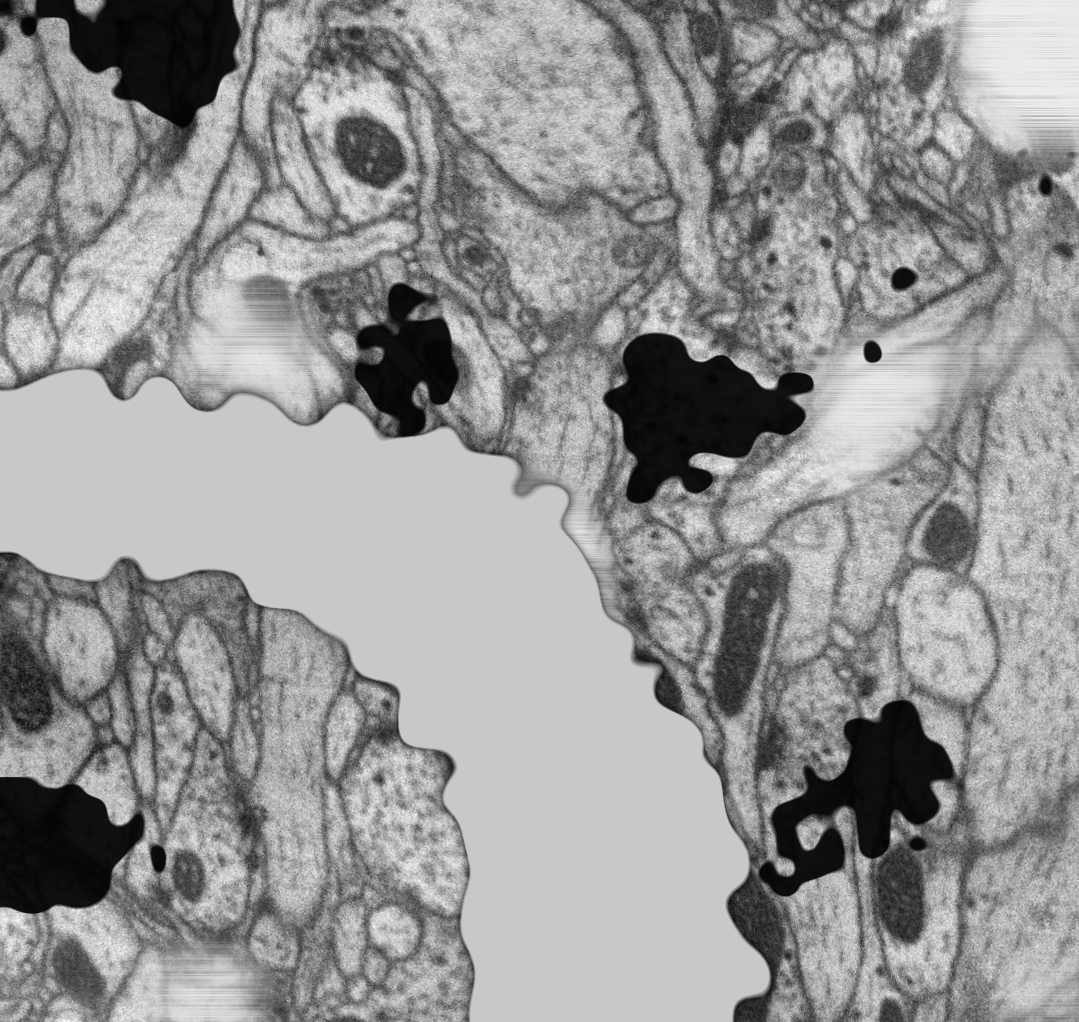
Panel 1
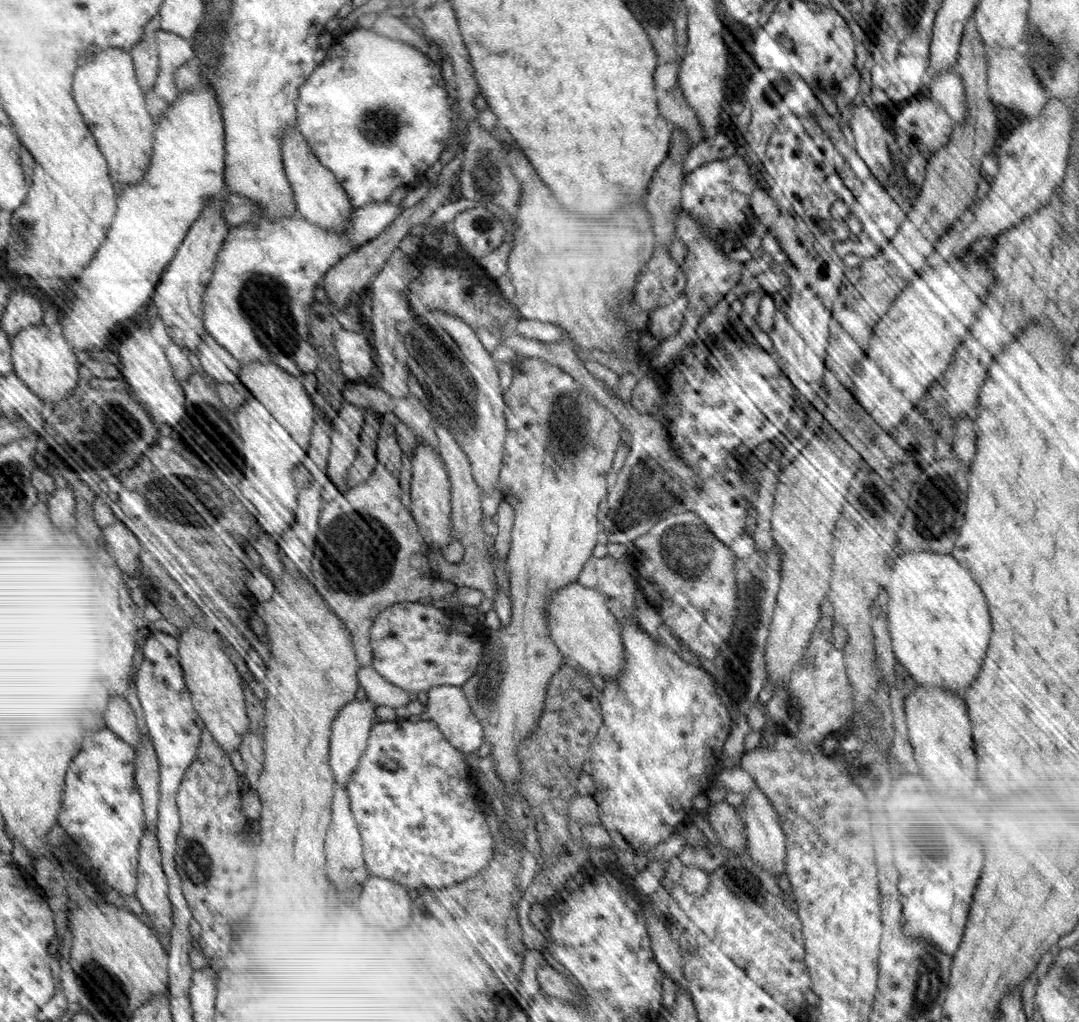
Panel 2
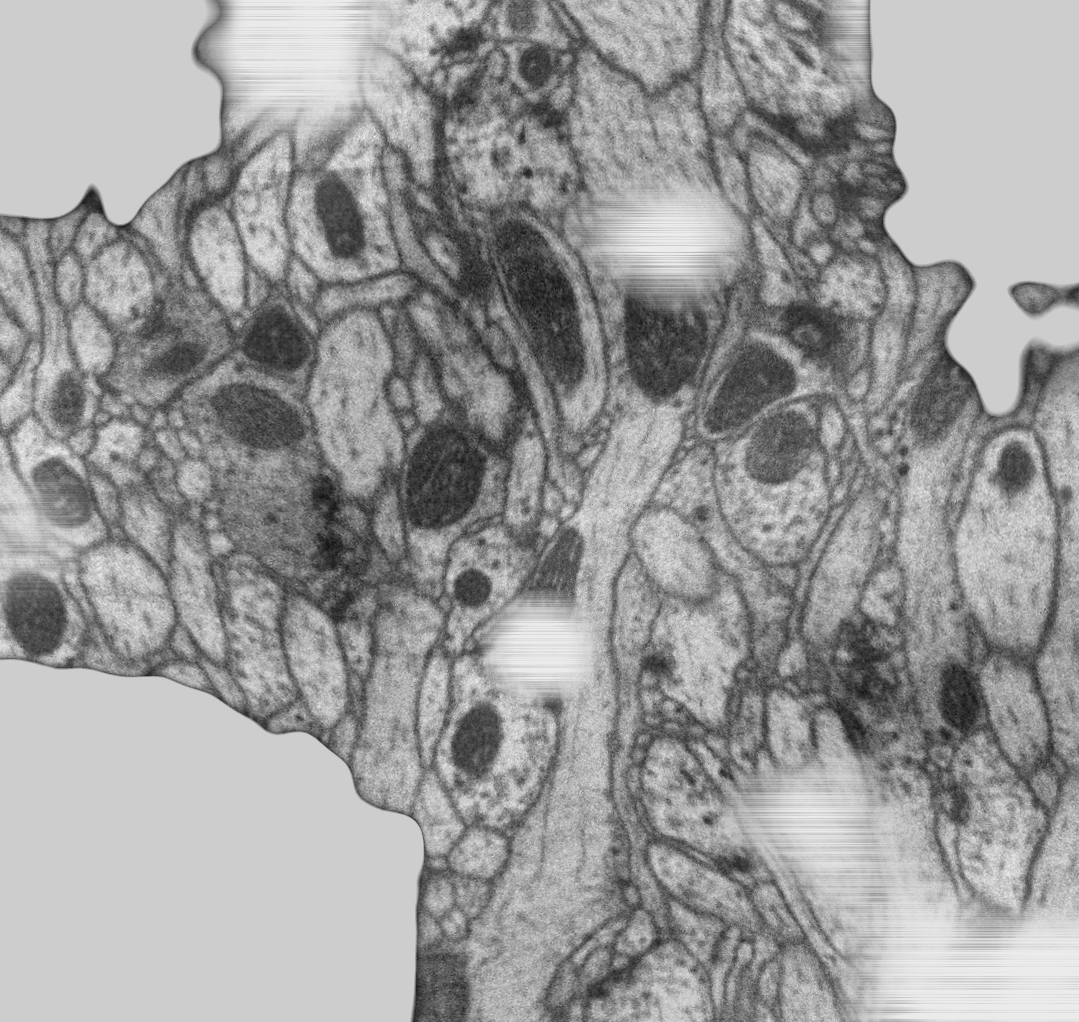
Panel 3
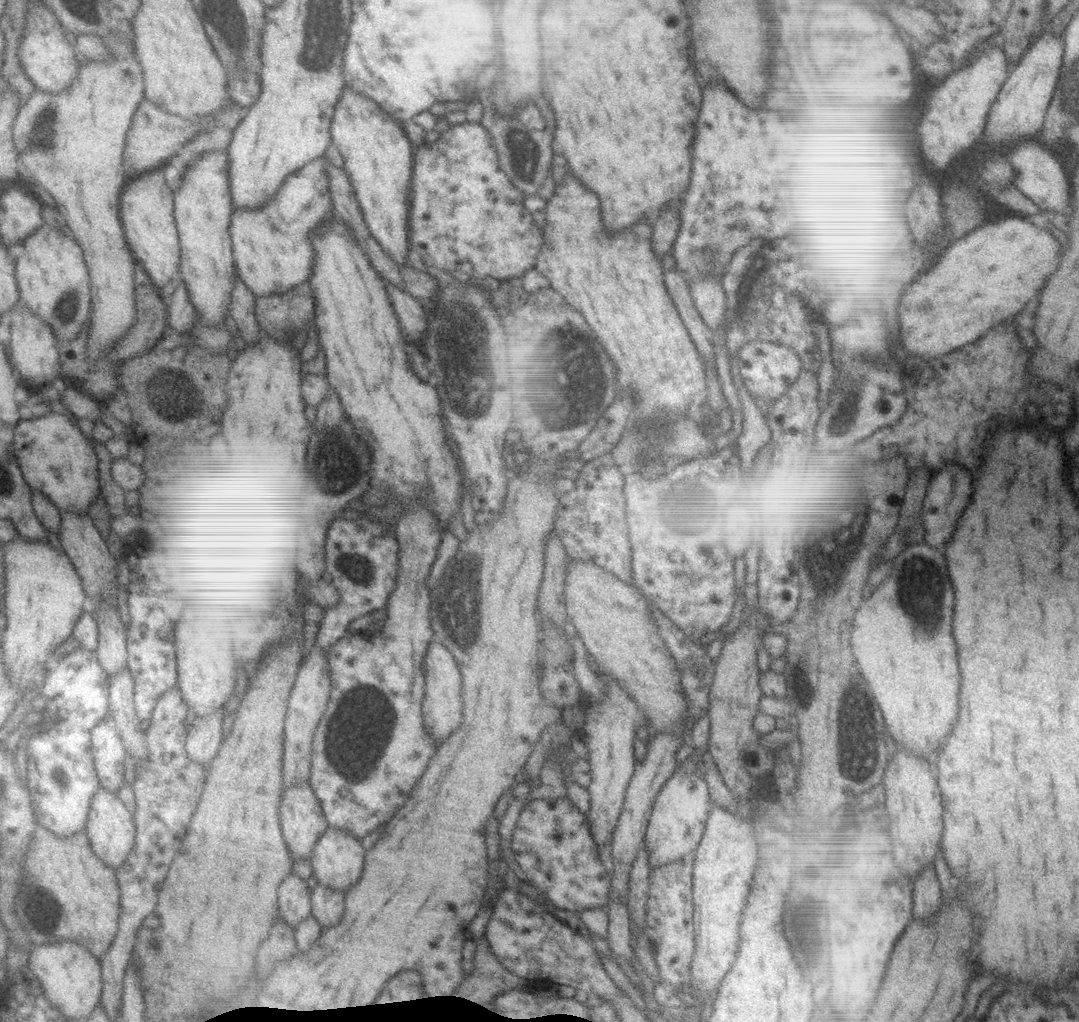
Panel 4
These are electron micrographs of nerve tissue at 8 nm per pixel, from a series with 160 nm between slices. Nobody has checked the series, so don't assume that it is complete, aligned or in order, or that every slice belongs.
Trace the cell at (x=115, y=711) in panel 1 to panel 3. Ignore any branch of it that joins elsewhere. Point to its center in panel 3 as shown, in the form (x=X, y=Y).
(x=228, y=691)

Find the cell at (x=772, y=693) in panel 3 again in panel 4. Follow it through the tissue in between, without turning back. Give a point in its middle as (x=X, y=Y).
(x=678, y=819)

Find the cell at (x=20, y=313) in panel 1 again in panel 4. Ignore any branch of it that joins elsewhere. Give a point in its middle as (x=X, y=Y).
(x=54, y=282)

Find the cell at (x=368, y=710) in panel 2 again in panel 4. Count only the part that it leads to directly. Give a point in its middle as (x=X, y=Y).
(x=308, y=701)

